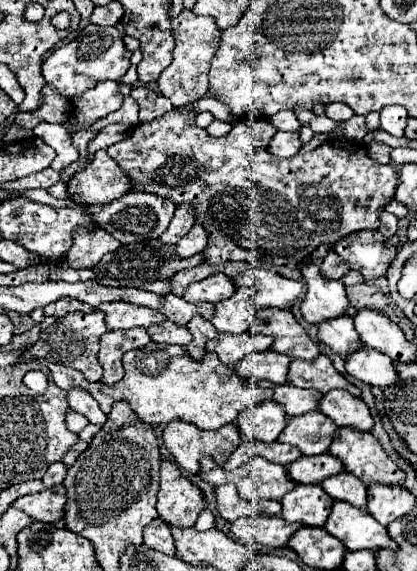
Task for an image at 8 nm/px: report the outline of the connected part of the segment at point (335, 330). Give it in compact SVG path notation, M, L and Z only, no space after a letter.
M341 315L337 319L333 317L333 319L327 319L325 323L321 323L317 337L325 345L329 345L333 353L337 353L341 357L349 357L349 351L357 351L357 347L363 345L353 327L353 317L349 317L349 315Z

